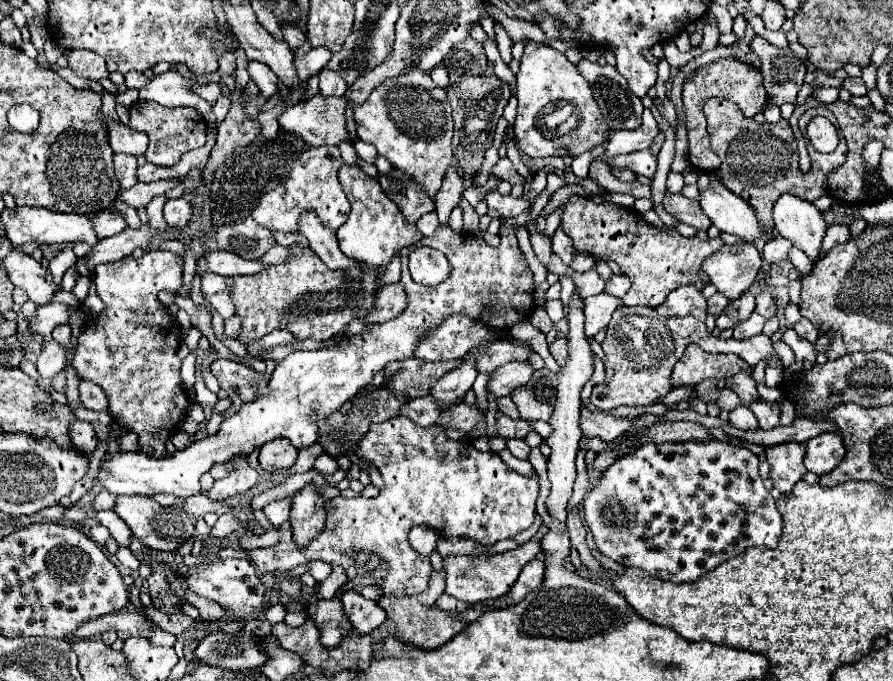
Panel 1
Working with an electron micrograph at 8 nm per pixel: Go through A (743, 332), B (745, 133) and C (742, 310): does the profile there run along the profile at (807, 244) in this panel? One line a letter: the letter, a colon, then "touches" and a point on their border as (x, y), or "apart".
A: apart
B: touches (778, 198)
C: apart

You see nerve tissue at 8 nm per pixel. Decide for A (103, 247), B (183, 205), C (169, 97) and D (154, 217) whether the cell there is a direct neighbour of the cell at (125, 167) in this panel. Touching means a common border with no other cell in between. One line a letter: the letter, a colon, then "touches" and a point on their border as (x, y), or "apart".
A: apart
B: apart
C: apart
D: apart

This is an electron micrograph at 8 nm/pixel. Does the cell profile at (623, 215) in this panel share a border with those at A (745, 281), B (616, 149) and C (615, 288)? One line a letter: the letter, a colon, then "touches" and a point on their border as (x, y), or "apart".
A: touches (709, 255)
B: apart
C: touches (630, 284)

